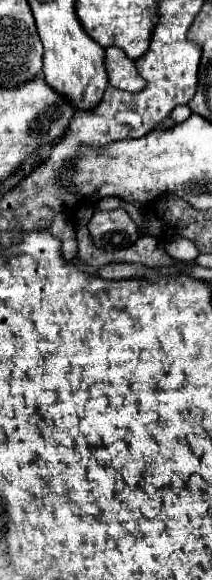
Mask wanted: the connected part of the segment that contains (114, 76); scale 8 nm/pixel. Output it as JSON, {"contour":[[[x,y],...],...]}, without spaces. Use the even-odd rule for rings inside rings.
{"contour":[[[108,47],[106,49],[106,73],[108,73],[108,81],[112,87],[116,89],[124,89],[124,91],[142,91],[144,89],[144,81],[138,75],[138,69],[134,65],[132,59],[128,59],[124,55],[122,49],[118,47]]]}

